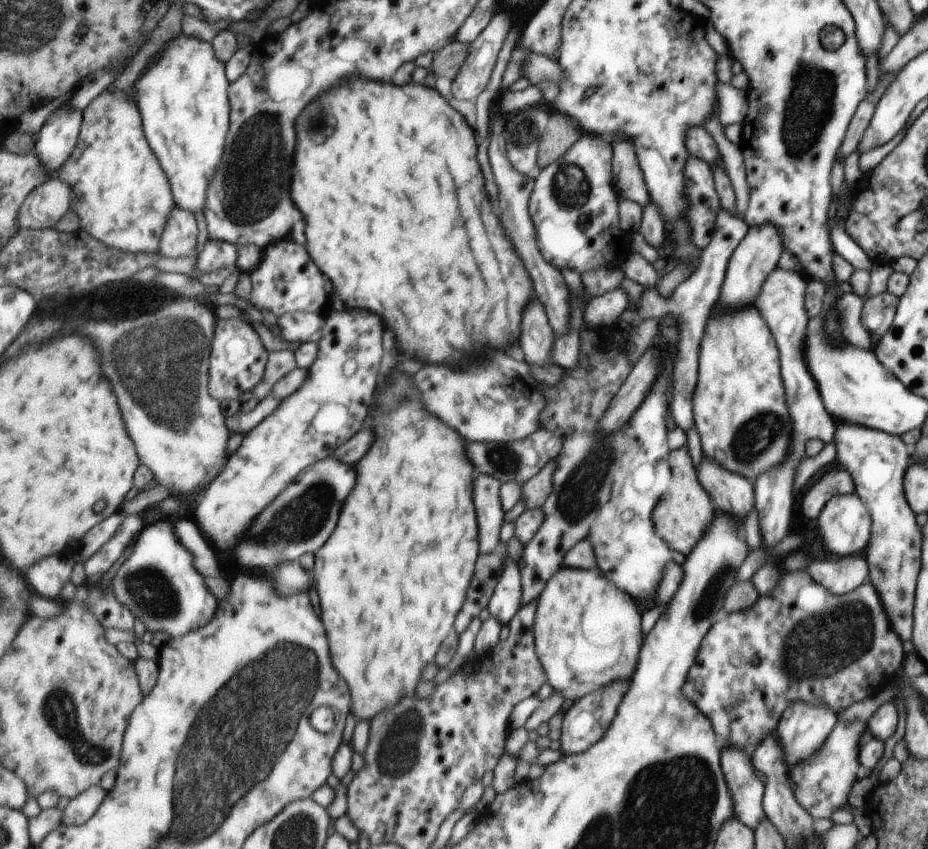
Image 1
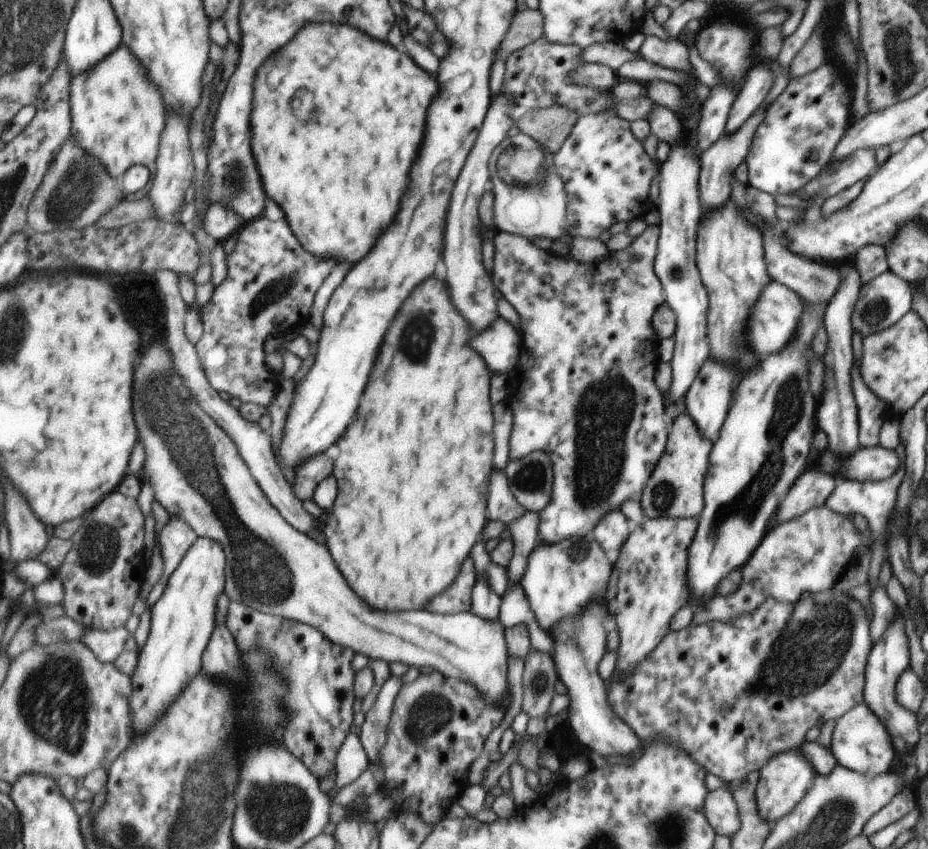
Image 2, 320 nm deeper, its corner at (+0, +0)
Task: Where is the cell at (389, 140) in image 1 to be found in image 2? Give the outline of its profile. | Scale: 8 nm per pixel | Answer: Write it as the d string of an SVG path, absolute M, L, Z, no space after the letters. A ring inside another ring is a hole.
M313 24L313 28L305 28L305 32L301 32L301 36L297 36L289 48L285 48L285 52L277 52L277 56L273 56L273 60L261 68L261 76L257 76L257 108L253 108L253 152L257 152L257 166L261 168L261 176L265 176L265 188L269 188L269 196L273 196L273 200L285 210L289 224L293 224L292 231L309 252L320 257L335 256L339 262L349 260L353 264L369 254L369 248L377 242L379 234L389 228L389 222L399 208L399 198L407 186L409 166L421 142L425 108L429 106L429 100L435 96L435 92L435 80L421 72L411 58L399 54L393 46L389 46L389 42L381 42L349 24ZM303 92L315 94L317 100L317 108L307 118L299 118L293 106L295 98Z

